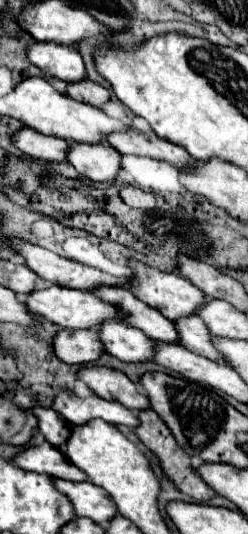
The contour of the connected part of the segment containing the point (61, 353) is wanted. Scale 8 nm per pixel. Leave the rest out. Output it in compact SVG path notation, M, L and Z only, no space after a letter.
M61 330L53 346L57 358L67 364L91 364L105 352L97 330Z

